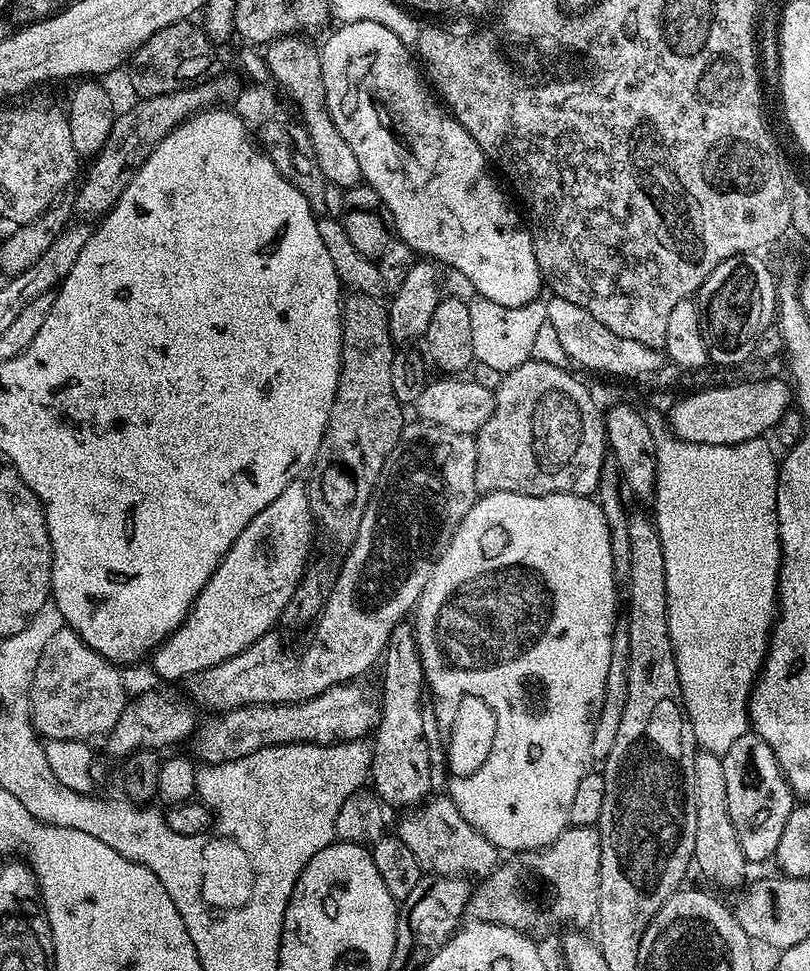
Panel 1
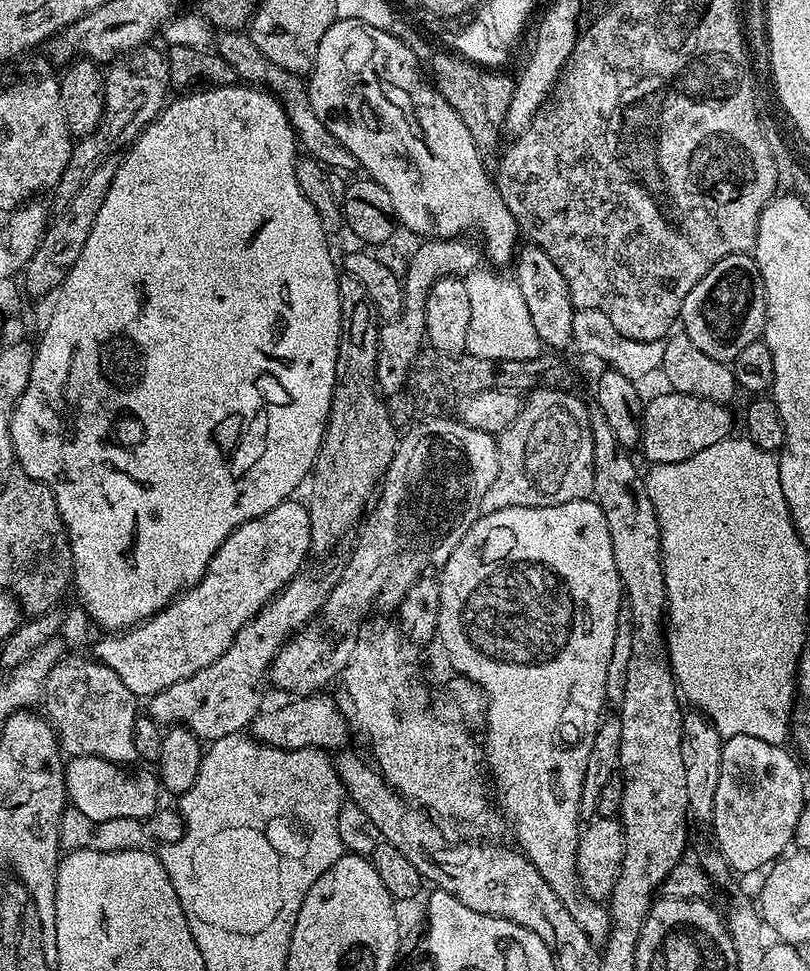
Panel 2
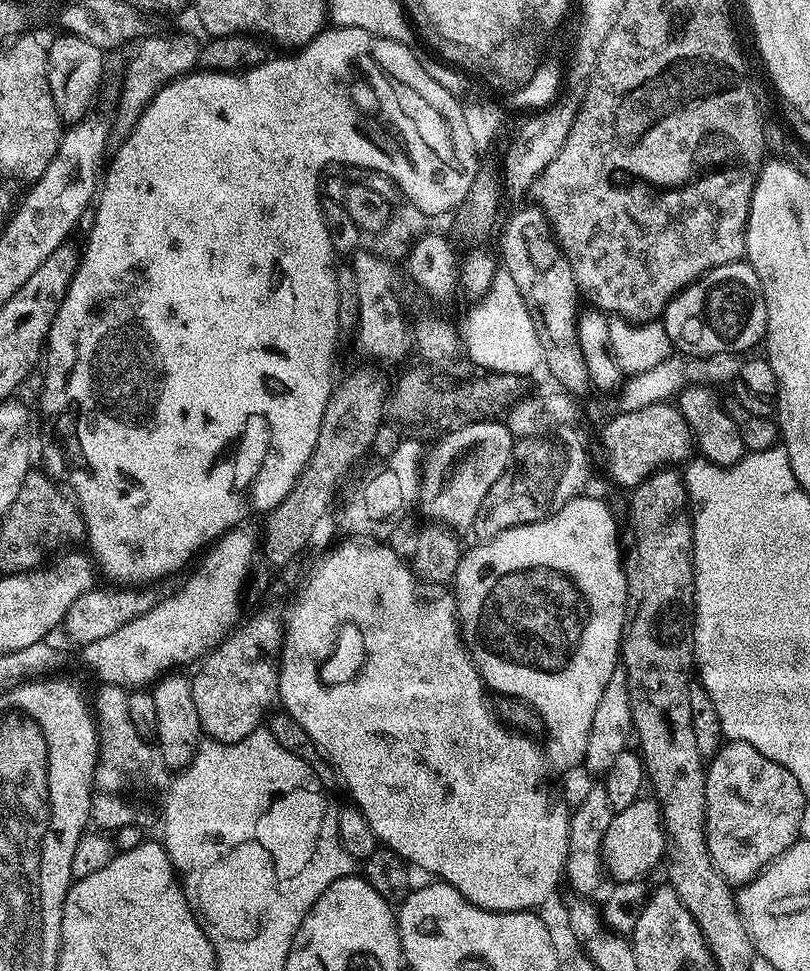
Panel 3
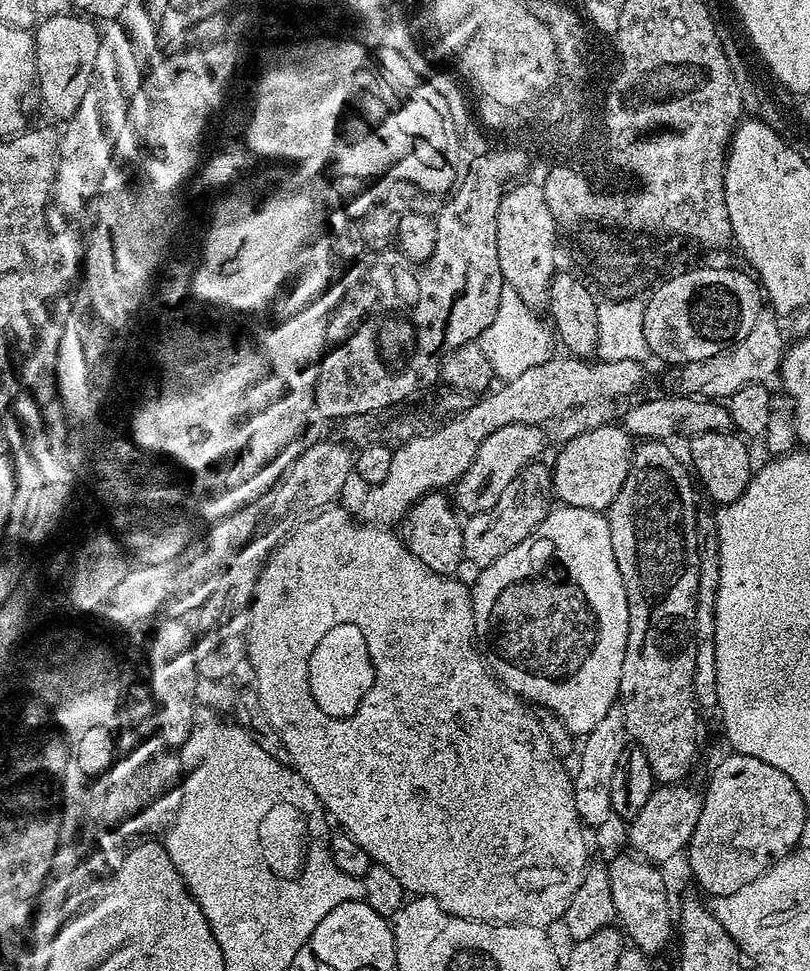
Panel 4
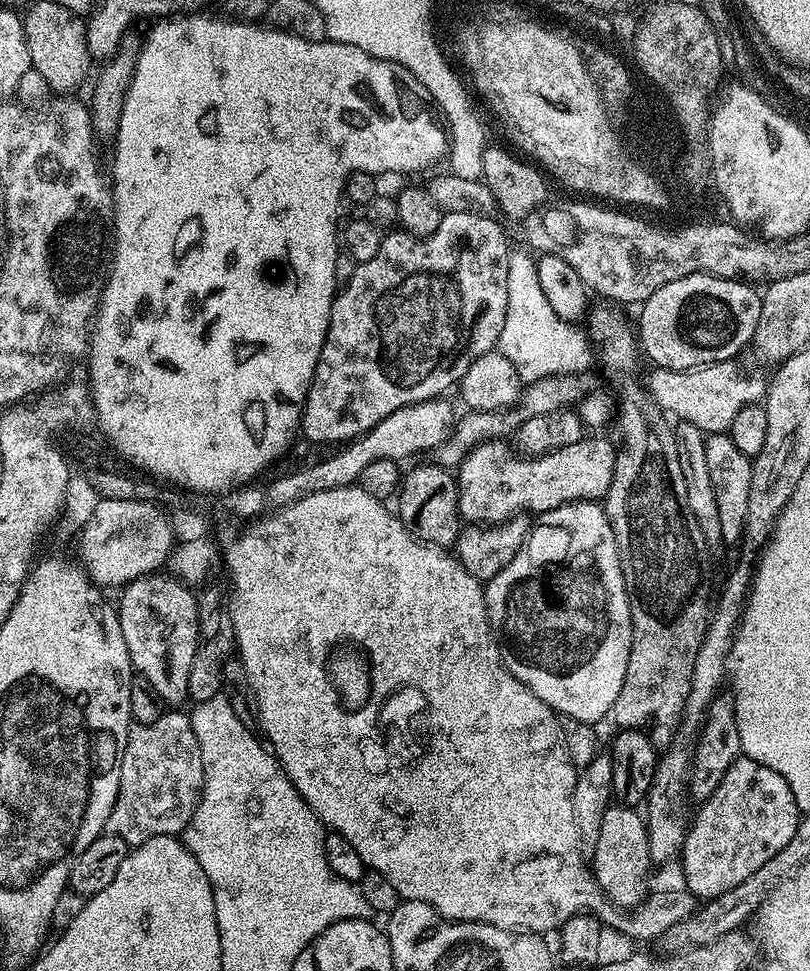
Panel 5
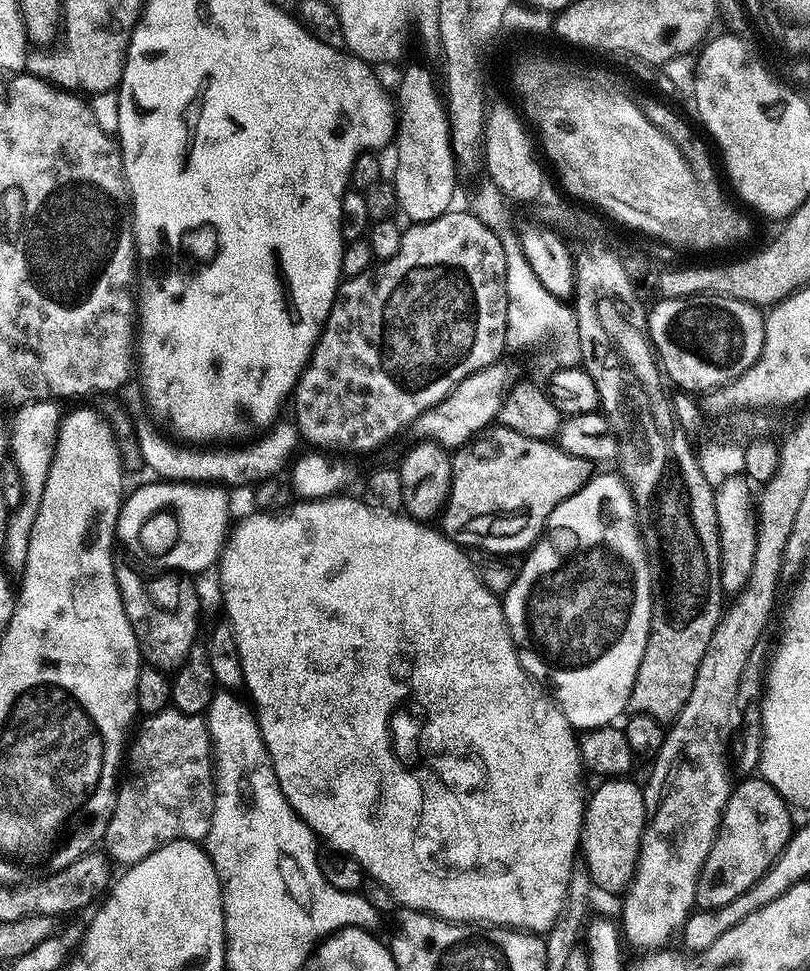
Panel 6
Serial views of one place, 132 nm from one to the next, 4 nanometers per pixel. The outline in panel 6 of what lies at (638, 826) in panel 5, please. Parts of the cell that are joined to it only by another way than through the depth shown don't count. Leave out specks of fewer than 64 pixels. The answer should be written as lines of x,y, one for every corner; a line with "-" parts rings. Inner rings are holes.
608,778
605,779
602,783
597,786
596,789
591,789
590,795
587,797
585,806
584,806
584,825
580,831
580,846
578,849
579,855
582,857
584,864
589,870
589,876
593,879
593,882
598,886
602,887
603,890
606,890
610,893
623,893
627,889
629,882
632,881
632,875
636,869
636,859
640,853
640,839
644,833
644,819
646,818
646,806
644,805
644,790
643,787
638,783
635,784
632,781
632,778

